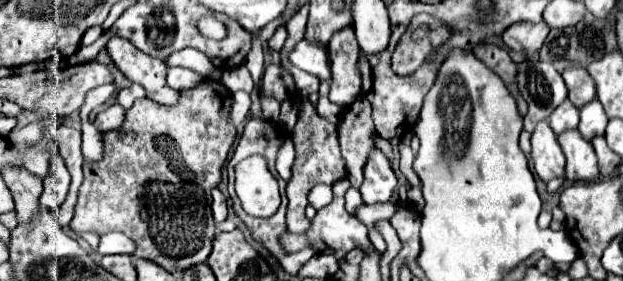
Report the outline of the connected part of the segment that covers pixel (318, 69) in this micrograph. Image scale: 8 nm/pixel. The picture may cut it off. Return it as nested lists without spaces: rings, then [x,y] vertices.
[[[299,41],[299,43],[287,53],[287,59],[289,59],[291,65],[295,65],[295,67],[311,73],[311,75],[319,75],[319,77],[325,79],[325,81],[331,79],[329,59],[327,59],[327,49],[325,49],[325,45]]]

